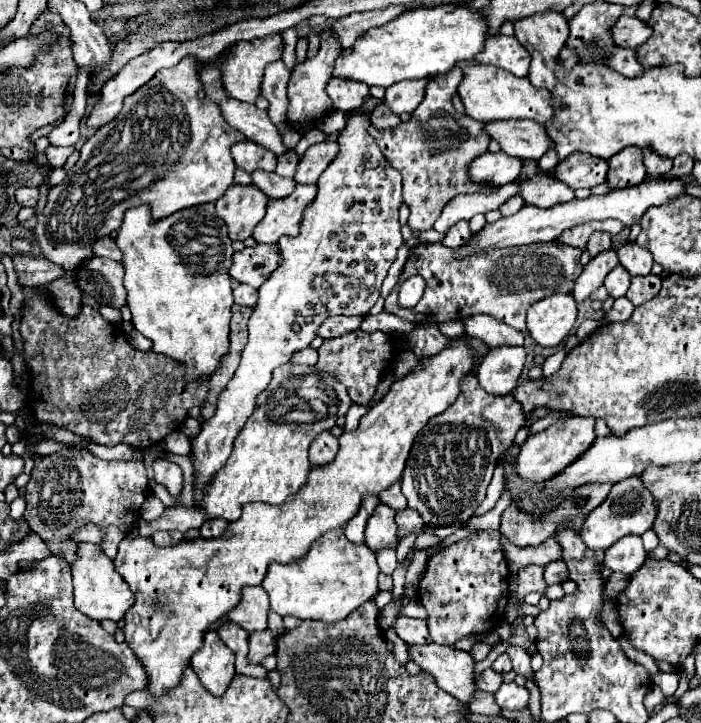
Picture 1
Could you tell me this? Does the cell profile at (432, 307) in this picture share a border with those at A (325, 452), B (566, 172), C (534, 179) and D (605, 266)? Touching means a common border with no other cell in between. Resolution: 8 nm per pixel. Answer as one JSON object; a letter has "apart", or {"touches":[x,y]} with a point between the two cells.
{"A":"apart","B":"apart","C":"apart","D":{"touches":[575,279]}}

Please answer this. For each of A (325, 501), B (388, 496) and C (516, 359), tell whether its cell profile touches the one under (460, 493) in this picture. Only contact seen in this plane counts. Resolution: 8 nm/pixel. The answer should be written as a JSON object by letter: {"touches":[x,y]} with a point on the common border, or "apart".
{"A":{"touches":[430,419]},"B":{"touches":[403,493]},"C":{"touches":[484,389]}}

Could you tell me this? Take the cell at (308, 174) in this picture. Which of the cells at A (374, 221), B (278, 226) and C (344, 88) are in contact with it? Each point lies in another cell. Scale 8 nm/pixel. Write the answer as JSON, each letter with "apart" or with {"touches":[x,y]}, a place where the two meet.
{"A":{"touches":[330,163]},"B":{"touches":[306,183]},"C":"apart"}

